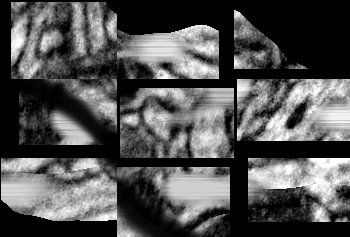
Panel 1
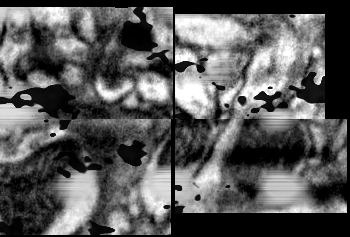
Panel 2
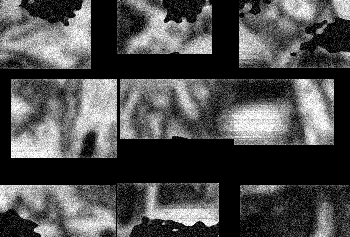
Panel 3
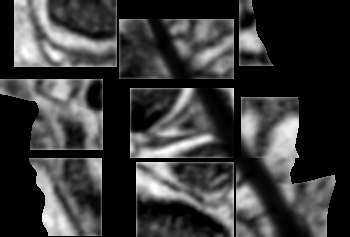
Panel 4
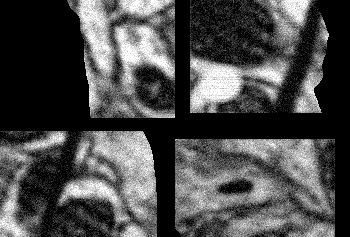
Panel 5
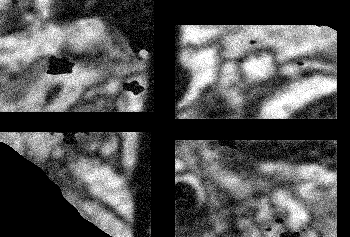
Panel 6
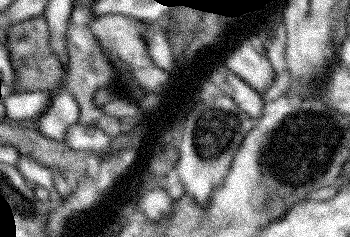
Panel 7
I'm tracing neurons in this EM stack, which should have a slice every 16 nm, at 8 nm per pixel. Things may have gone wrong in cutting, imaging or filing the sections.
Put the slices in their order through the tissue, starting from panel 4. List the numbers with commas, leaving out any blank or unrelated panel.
4, 3, 5, 1, 6, 7, 2

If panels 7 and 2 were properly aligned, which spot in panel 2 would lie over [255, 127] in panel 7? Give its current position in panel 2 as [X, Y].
[221, 132]

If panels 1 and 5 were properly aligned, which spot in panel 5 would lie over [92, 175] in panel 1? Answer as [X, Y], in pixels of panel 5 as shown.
[100, 157]

